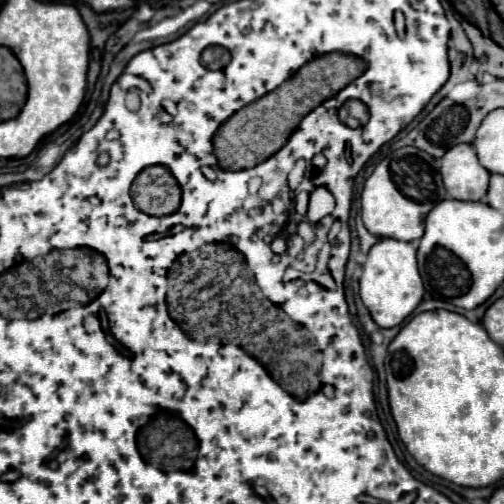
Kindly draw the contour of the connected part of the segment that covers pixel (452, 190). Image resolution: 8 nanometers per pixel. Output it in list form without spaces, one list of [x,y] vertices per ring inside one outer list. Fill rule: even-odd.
[[[455,145],[441,157],[441,177],[453,199],[481,201],[487,193],[491,173],[481,167],[471,145]]]

